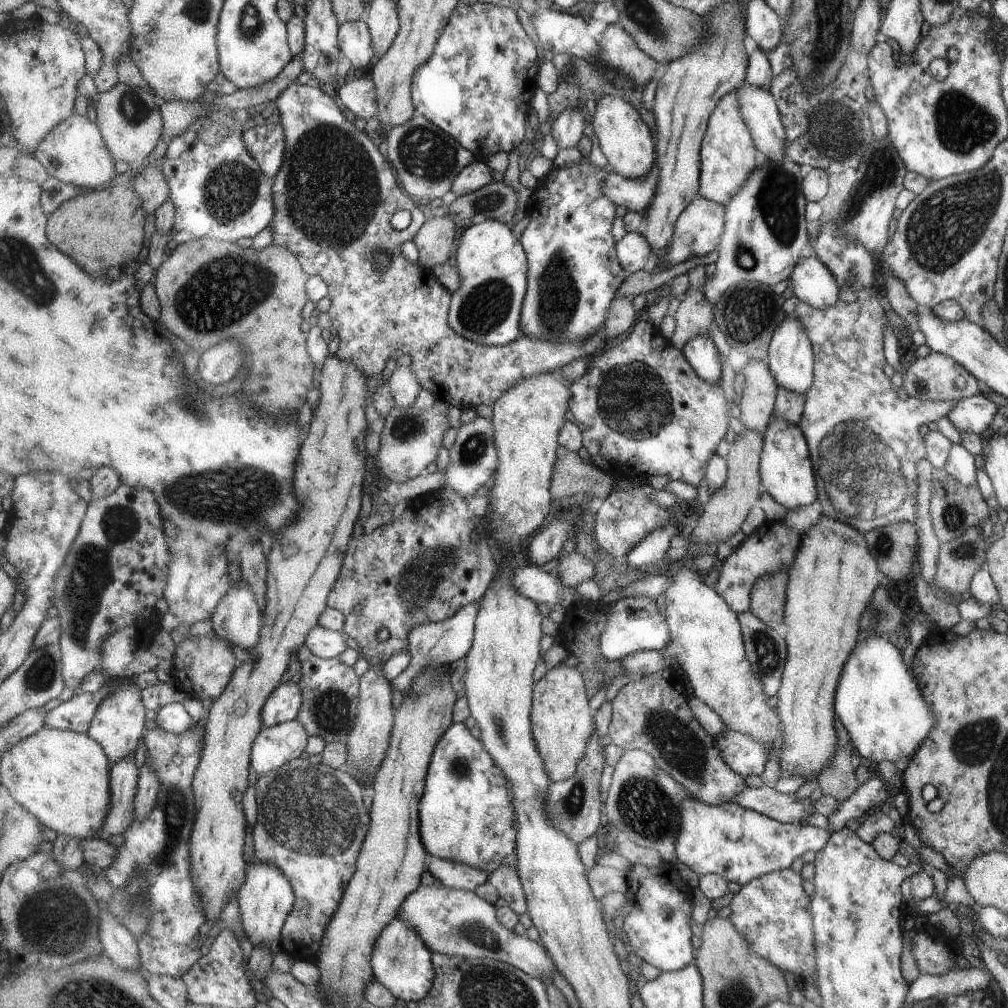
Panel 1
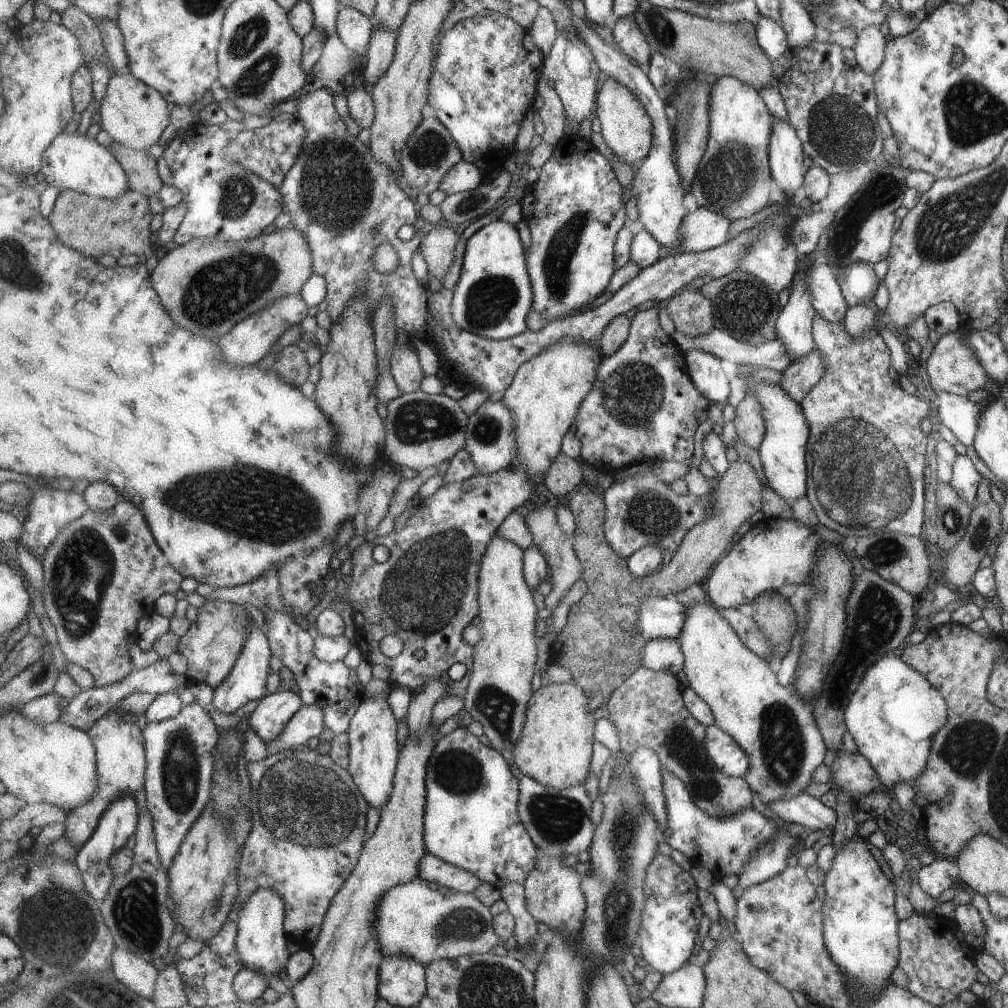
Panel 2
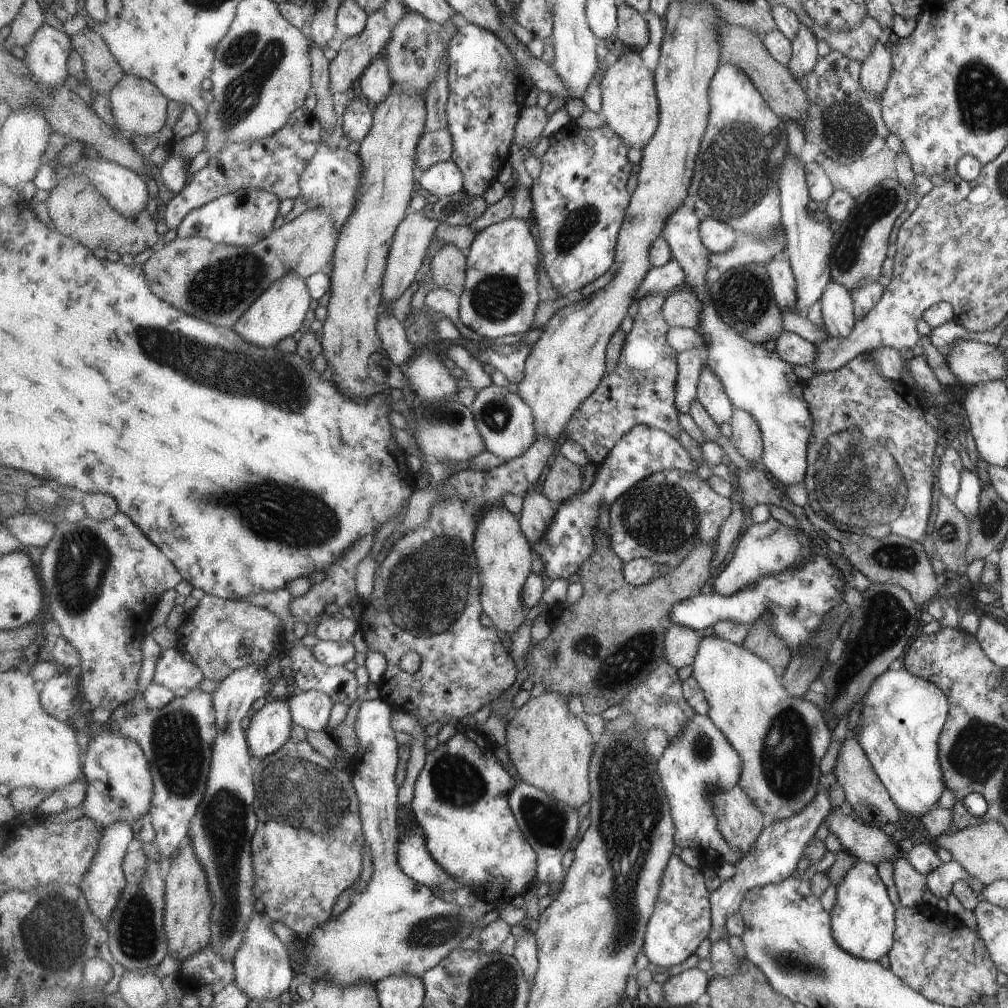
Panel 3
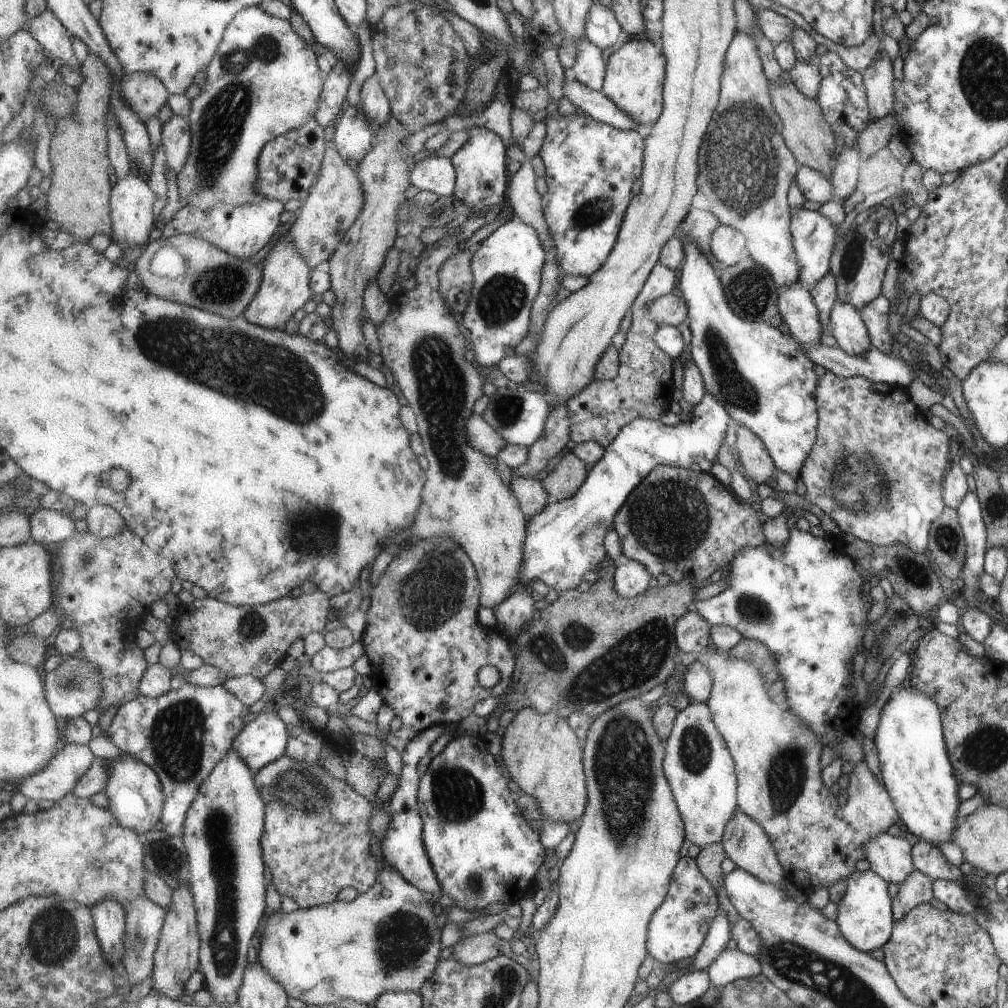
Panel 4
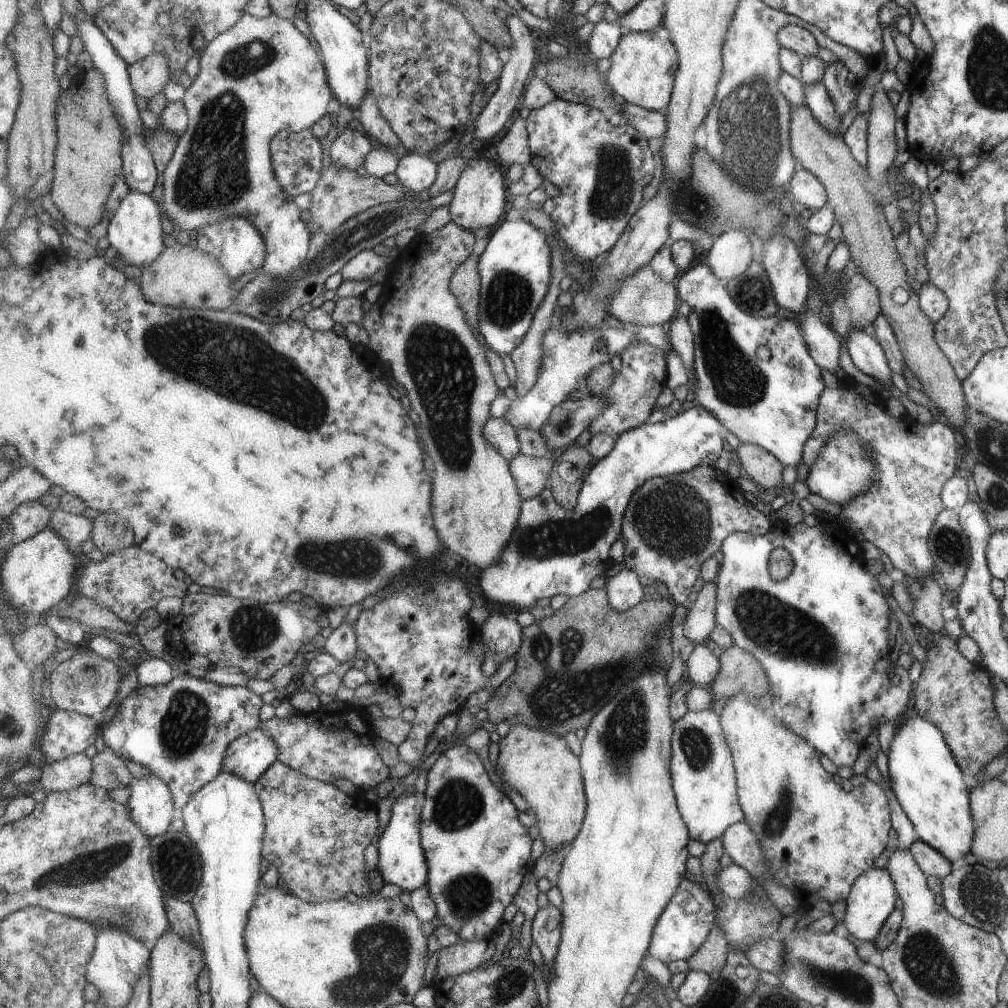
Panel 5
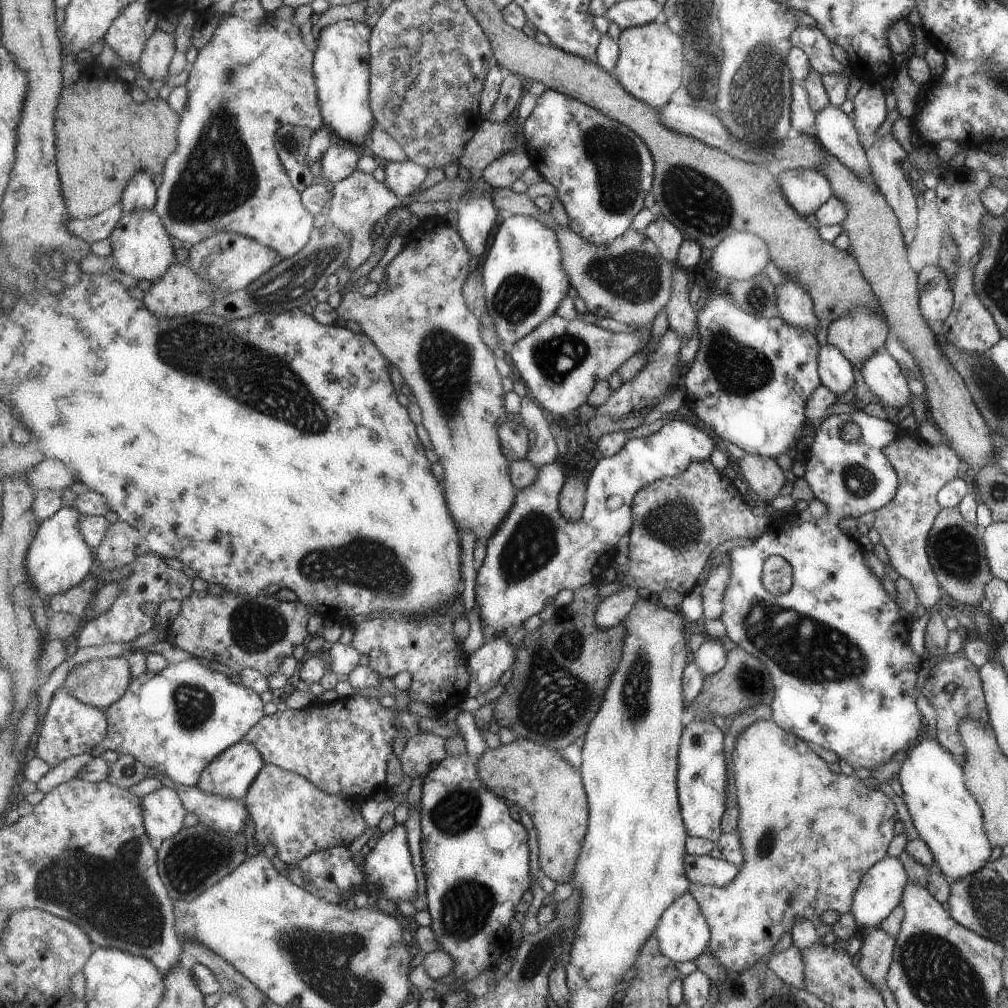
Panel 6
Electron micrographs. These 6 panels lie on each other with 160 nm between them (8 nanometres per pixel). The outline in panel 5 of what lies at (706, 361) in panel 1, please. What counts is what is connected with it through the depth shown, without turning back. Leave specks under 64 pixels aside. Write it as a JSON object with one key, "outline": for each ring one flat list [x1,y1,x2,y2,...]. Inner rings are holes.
{"outline":[[692,402,688,409,683,409,674,418,656,424,643,424,625,432,618,438,609,455,587,474,575,508,567,509,561,505,550,487,541,496,524,500,516,535,509,548,505,548,505,556,501,556,502,564,495,564,493,568,482,571,480,586,484,594,494,603,522,608,537,605,541,598,551,599,557,595,577,597,584,594,597,576,612,568,609,552,617,540,622,540,625,514,636,491,647,480,656,477,684,474,701,465,715,467,719,457,728,451,725,433,723,422,711,410]]}

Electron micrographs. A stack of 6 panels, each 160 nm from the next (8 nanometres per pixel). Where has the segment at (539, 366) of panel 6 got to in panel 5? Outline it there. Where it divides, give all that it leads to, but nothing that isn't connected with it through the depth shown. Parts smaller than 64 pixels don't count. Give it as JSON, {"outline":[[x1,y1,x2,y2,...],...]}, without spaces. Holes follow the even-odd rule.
{"outline":[[560,314,553,316,553,328,549,328,549,332,545,332,543,336,543,370,541,376,535,384,535,388,525,396,518,396,511,400,509,410,505,412,505,420,513,425,513,428,541,431,543,426,549,420,553,408,559,403,565,402,577,388,579,388,579,380,581,378,588,379,592,370,610,362,615,354,623,355,627,350,627,346,633,340,643,340,656,348,661,348,663,352,669,352,673,349,671,342,671,334,668,326,653,325,644,326,631,323,625,323,621,328,579,328,577,332,569,332,561,322]]}

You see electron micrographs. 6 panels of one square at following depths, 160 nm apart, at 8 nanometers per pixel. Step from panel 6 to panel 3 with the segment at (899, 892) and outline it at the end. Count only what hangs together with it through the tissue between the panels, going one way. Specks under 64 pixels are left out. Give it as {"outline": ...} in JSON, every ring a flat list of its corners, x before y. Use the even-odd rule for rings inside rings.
{"outline":[[855,860,836,887,837,898,833,908,828,912,833,941,850,956,865,961,878,962,879,958,888,955,895,943,893,904,889,901,887,890,879,877,879,870,875,865]]}

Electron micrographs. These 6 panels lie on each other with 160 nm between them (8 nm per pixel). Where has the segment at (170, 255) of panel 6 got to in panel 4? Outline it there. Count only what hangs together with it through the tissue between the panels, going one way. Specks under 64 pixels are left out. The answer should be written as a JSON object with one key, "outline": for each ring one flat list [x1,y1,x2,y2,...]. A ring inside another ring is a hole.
{"outline":[[127,176,127,178,115,179,112,189,112,214,113,214,113,228,115,228,115,238,119,240,121,249,135,248,139,244,149,244,151,232,156,226,155,210,153,206,157,202,157,194,151,190,151,186,147,181,142,180,138,176]]}

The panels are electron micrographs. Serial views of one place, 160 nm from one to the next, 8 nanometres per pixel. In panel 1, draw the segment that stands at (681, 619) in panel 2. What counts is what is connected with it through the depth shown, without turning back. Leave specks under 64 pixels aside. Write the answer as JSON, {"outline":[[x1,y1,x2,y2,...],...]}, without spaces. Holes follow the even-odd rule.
{"outline":[[649,595,632,601,623,597,617,601,608,616,606,629,601,635,602,653,609,660,623,660,627,655,637,651,661,650,672,642,671,627,665,611,657,610,657,602]]}

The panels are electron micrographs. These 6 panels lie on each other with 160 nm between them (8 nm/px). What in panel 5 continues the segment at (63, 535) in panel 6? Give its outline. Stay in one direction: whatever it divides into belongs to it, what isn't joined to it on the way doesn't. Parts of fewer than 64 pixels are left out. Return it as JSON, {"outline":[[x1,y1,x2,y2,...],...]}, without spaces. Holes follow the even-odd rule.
{"outline":[[47,528,23,542,16,542,1,562,1,586,7,600,23,614,48,613,71,592,79,573,77,548]]}

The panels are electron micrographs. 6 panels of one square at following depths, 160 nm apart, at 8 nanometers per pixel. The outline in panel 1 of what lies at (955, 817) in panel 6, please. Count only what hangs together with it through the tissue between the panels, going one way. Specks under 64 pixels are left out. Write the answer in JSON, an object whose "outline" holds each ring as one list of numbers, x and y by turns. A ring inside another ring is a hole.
{"outline":[[879,635,867,637,863,642,857,642,857,648,852,648,851,656,843,666,840,680,837,683,836,699,837,718,843,723,854,752,859,757,868,758,879,764,882,760,895,763,896,760,913,756,920,747,921,741,927,736,933,726,933,714,929,704,923,700,923,693,913,676,907,672,901,652,891,646,890,640,881,640]]}

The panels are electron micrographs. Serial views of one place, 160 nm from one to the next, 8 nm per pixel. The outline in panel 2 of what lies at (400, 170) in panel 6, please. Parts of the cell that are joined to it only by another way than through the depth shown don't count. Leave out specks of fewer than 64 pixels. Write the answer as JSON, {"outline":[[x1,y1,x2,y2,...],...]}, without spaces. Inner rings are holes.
{"outline":[[461,160,443,177,440,189,448,195,475,190,485,180,485,173,472,162]]}

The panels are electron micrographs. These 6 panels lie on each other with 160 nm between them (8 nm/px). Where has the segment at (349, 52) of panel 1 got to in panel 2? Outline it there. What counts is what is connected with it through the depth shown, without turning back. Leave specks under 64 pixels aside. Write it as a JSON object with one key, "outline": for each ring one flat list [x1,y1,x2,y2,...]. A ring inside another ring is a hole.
{"outline":[[342,6,337,32,354,54,367,56,374,27,370,17,360,10]]}

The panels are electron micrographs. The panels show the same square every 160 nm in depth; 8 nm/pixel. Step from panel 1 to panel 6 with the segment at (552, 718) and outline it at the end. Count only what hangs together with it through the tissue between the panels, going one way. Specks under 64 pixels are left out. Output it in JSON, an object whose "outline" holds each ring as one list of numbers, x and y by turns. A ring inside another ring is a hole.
{"outline":[[522,737,515,738,506,746,500,745,495,750,488,750,479,758,477,766,487,788,491,788,511,805,516,804,522,807,532,818,538,831,539,863,545,876,555,883,572,884,577,858,580,856,581,846,587,836,590,816,588,793,579,768,575,768,565,756,561,756,560,750,553,750,545,744]]}

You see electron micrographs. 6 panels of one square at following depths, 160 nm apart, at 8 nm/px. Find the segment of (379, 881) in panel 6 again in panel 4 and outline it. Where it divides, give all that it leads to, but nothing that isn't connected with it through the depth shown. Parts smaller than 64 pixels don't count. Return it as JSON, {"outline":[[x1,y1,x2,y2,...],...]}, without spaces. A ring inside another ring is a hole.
{"outline":[[437,725,417,734,405,748,402,753,402,770,399,786,394,792,391,804,391,813,393,814,392,827,389,828,389,836,383,844,383,858,387,858,411,884,417,886,425,893,431,893,441,897,443,893,443,884,437,876,436,869,430,860,428,850,425,847,424,840,424,820,421,817,420,801,418,791,420,788,421,776,417,772,417,766,423,756,431,750,431,746,445,734,445,725]]}

